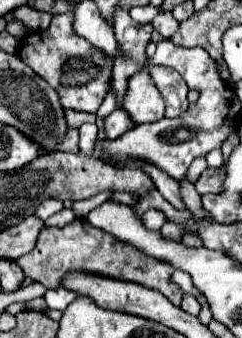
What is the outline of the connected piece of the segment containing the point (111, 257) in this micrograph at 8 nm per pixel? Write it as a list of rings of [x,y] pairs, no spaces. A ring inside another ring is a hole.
[[[75,218],[73,222],[69,222],[63,228],[43,228],[37,238],[37,246],[29,254],[19,258],[17,264],[25,272],[27,280],[41,282],[47,288],[61,286],[61,278],[65,276],[65,272],[87,270],[87,272],[95,272],[101,276],[143,284],[143,286],[167,296],[175,306],[181,306],[181,298],[183,298],[183,290],[175,282],[171,282],[173,268],[169,264],[149,258],[141,250],[91,226],[83,218]],[[103,238],[105,238],[105,242],[103,242]]]

